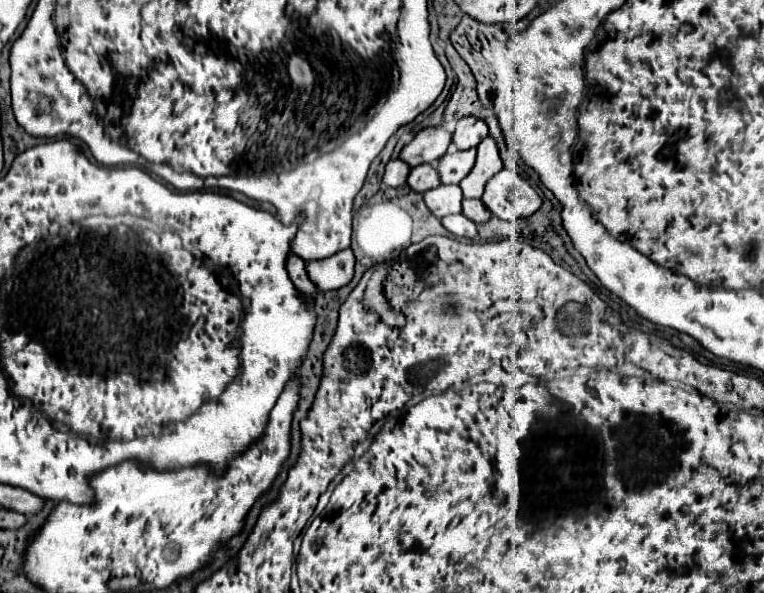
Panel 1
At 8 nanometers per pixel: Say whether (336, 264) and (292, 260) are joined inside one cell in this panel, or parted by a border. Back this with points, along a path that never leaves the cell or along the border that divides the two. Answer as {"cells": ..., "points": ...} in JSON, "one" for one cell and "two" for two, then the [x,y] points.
{"cells":"two","points":[[305,261],[305,269],[307,270],[308,278],[315,284],[315,287],[317,287],[318,292]]}

